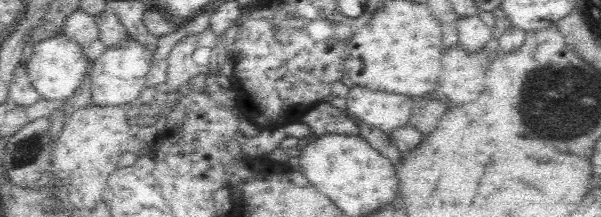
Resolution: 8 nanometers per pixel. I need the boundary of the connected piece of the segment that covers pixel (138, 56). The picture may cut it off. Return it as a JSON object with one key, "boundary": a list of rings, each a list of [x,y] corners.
{"boundary":[[[127,32],[127,37],[121,43],[105,47],[104,52],[93,60],[91,89],[96,105],[123,104],[129,107],[130,102],[146,87],[146,74],[156,59],[156,53],[134,37],[136,36]]]}

